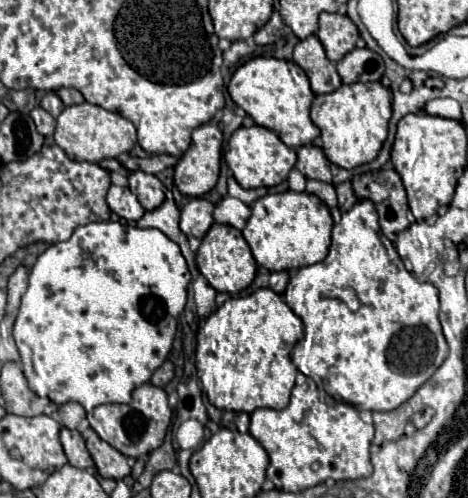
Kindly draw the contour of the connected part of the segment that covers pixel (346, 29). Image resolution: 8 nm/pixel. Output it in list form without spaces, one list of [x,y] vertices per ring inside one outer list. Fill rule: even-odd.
[[[322,12],[318,18],[316,36],[324,46],[326,58],[330,62],[338,62],[344,54],[354,50],[358,40],[358,28],[348,16]]]

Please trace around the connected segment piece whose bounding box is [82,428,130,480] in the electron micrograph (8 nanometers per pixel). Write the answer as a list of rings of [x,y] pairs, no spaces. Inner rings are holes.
[[[88,428],[84,434],[86,448],[98,468],[98,474],[102,478],[112,478],[112,480],[122,480],[130,474],[130,464],[124,454],[114,450],[108,442],[100,440],[98,434],[94,434],[92,428]]]

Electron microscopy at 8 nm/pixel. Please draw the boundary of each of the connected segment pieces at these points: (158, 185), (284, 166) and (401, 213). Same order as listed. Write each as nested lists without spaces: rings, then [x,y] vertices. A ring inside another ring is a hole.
[[[134,172],[134,174],[128,174],[128,182],[130,182],[132,194],[136,194],[138,202],[146,210],[154,210],[164,202],[164,184],[154,174]]]
[[[250,126],[250,128],[238,128],[232,138],[228,140],[224,148],[224,160],[228,168],[232,170],[236,182],[246,188],[258,188],[258,186],[276,186],[284,182],[290,174],[290,170],[296,164],[296,150],[288,148],[276,132],[262,128],[262,126]]]
[[[382,168],[380,172],[354,176],[352,188],[358,200],[372,200],[376,204],[384,234],[398,234],[410,226],[406,192],[394,168]],[[380,178],[384,182],[380,182]]]

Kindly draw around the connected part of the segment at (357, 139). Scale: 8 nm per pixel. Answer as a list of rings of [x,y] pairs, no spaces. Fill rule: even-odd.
[[[380,82],[342,84],[330,94],[320,94],[312,102],[310,118],[320,128],[322,150],[330,162],[340,168],[352,170],[372,162],[388,134],[388,120],[392,116],[390,92]]]

